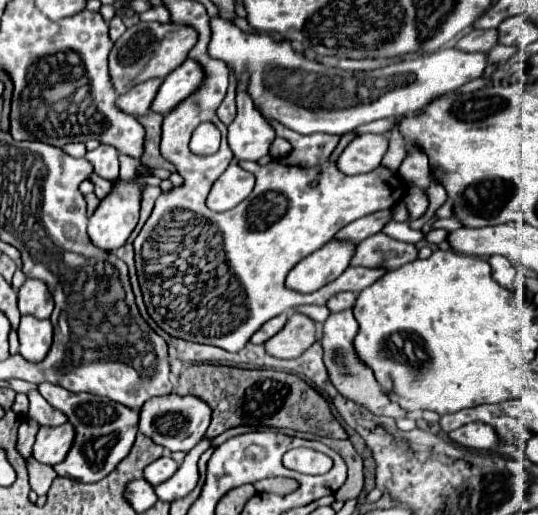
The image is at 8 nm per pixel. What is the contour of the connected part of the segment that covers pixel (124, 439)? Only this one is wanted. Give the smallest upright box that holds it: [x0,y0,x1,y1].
[38,384,138,482]

